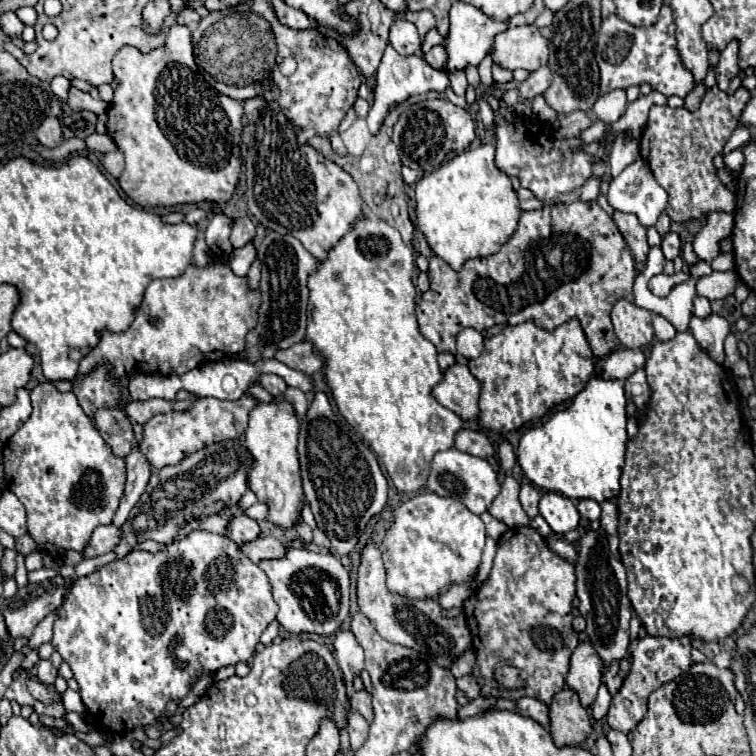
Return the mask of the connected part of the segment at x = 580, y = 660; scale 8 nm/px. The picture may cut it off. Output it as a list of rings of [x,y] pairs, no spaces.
[[[580,642],[572,652],[566,684],[578,692],[584,708],[590,708],[590,704],[596,700],[598,688],[602,684],[602,670],[604,670],[604,664],[600,656],[596,656],[596,650],[592,648],[592,644]]]

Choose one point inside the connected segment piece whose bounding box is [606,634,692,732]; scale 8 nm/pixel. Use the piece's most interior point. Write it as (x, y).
(654, 660)

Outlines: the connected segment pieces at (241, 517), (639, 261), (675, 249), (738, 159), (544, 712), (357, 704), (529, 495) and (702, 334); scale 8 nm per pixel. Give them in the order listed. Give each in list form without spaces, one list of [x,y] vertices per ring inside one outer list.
[[[240,512],[240,514],[230,518],[230,532],[228,532],[228,536],[234,542],[238,542],[238,544],[250,542],[250,540],[256,540],[258,534],[260,534],[260,528],[258,528],[256,520],[248,518],[244,512]]]
[[[614,212],[614,222],[618,230],[622,232],[624,240],[628,242],[634,260],[636,260],[636,270],[644,270],[646,266],[646,256],[648,256],[648,242],[646,242],[646,228],[636,220],[632,214],[624,212]]]
[[[668,232],[666,236],[662,236],[662,244],[660,244],[660,248],[662,248],[666,260],[674,260],[676,256],[680,256],[680,252],[682,252],[682,244],[680,244],[678,234]]]
[[[734,150],[734,152],[730,152],[730,154],[724,156],[724,162],[726,162],[728,168],[740,172],[740,168],[742,168],[742,164],[744,164],[744,154],[742,154],[740,150]]]
[[[520,698],[518,700],[518,712],[522,716],[534,718],[536,722],[540,722],[542,726],[548,724],[548,706],[536,698]]]
[[[356,690],[350,696],[350,704],[356,712],[360,712],[368,722],[372,722],[372,696],[366,690]]]
[[[522,484],[520,504],[522,504],[524,512],[528,514],[528,518],[538,516],[538,500],[540,500],[540,492],[532,484]]]
[[[712,314],[706,320],[692,316],[690,332],[696,338],[696,342],[704,348],[704,352],[712,356],[712,360],[716,360],[718,364],[724,362],[724,338],[728,336],[730,326],[722,316]]]

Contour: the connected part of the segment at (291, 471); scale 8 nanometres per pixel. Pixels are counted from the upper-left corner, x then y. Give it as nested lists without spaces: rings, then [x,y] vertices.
[[[282,394],[274,396],[272,402],[258,402],[248,420],[246,428],[246,446],[254,456],[254,466],[250,470],[248,486],[254,490],[260,502],[270,506],[268,520],[282,530],[290,530],[300,520],[300,502],[304,500],[302,480],[300,480],[300,464],[298,464],[298,418]]]

